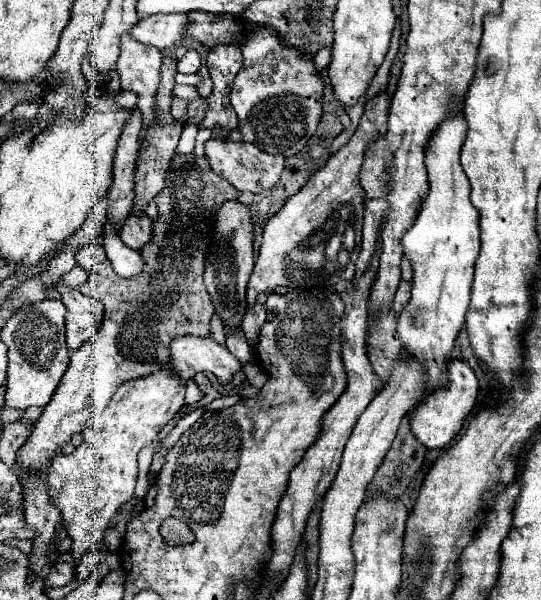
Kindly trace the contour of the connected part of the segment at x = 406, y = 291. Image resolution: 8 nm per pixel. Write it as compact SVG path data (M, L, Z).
M401 281L401 283L399 283L399 289L397 289L397 293L395 293L395 299L393 299L391 309L399 315L399 313L405 309L405 305L409 303L409 299L411 299L411 283Z

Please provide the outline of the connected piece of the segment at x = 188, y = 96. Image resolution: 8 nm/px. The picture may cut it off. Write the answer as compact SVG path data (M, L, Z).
M175 85L173 95L175 95L175 97L179 97L179 99L185 99L185 101L193 101L193 99L197 99L197 97L199 97L197 89L195 89L195 87L191 87L191 85Z

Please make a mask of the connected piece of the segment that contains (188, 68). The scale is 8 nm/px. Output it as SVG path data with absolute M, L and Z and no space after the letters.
M189 49L185 53L185 57L179 61L179 73L197 73L201 67L201 59L199 59L199 53Z

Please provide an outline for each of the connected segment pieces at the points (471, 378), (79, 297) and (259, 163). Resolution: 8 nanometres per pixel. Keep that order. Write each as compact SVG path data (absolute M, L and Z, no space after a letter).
M449 359L447 367L445 367L445 373L447 373L447 383L437 387L429 395L429 399L423 399L413 409L413 417L409 417L409 423L413 419L411 431L413 431L415 439L419 443L423 443L427 449L441 449L441 447L445 447L447 443L451 443L457 437L457 433L461 431L467 415L475 407L477 393L479 393L477 377L463 359Z
M63 281L57 283L57 291L61 293L61 301L67 307L67 345L71 349L79 349L89 337L95 335L103 323L103 303L89 295L83 295L79 289L67 287Z
M209 139L205 145L205 155L211 163L211 169L225 177L235 189L239 191L251 191L251 193L261 193L265 189L271 189L285 167L285 159L281 155L269 155L255 147L253 143L237 143L237 141L219 141L219 139Z

